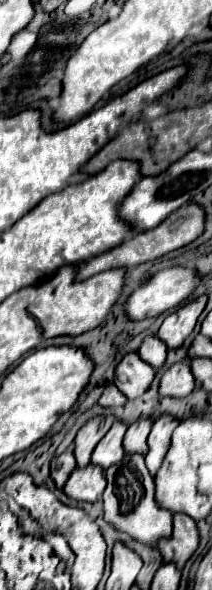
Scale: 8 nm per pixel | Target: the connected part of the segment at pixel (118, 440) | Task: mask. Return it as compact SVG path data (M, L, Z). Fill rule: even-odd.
M115 420L113 426L109 428L109 432L105 434L105 438L101 438L97 448L93 450L91 462L101 468L109 468L109 466L121 462L121 458L125 454L125 450L123 450L125 430L127 430L127 424L121 420Z

